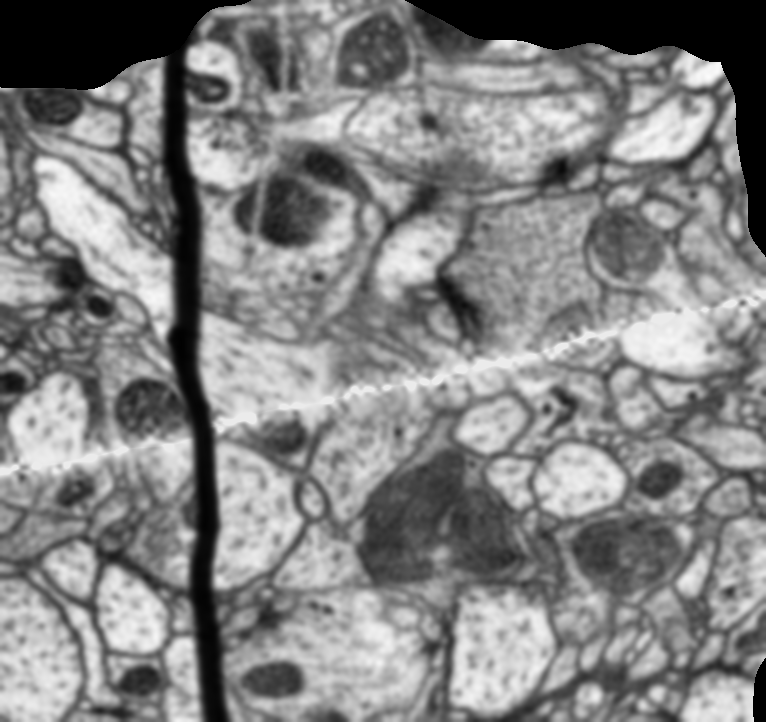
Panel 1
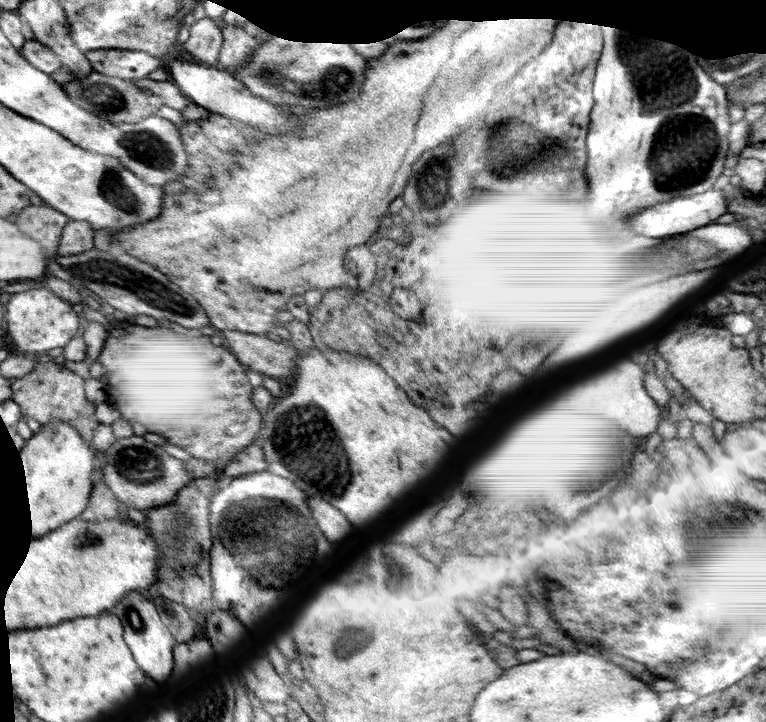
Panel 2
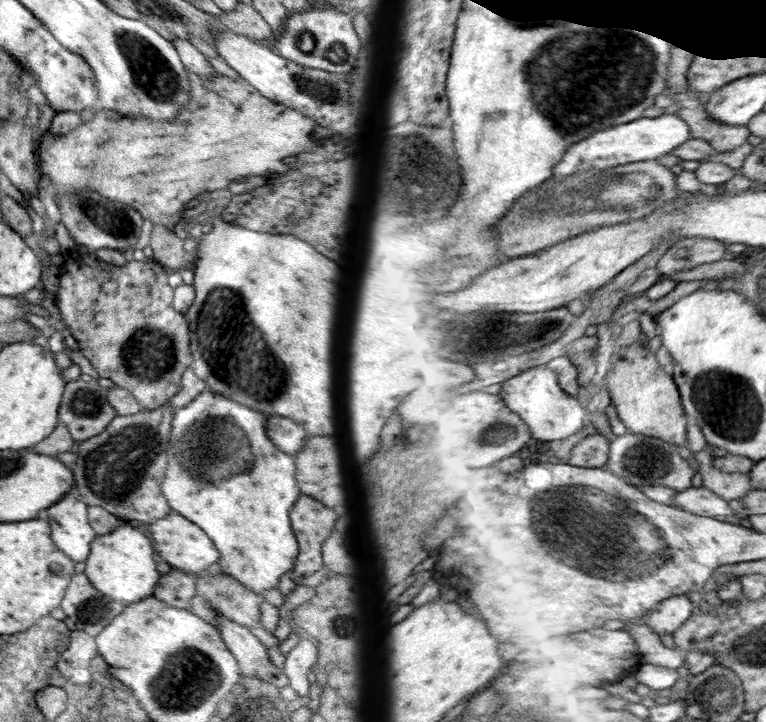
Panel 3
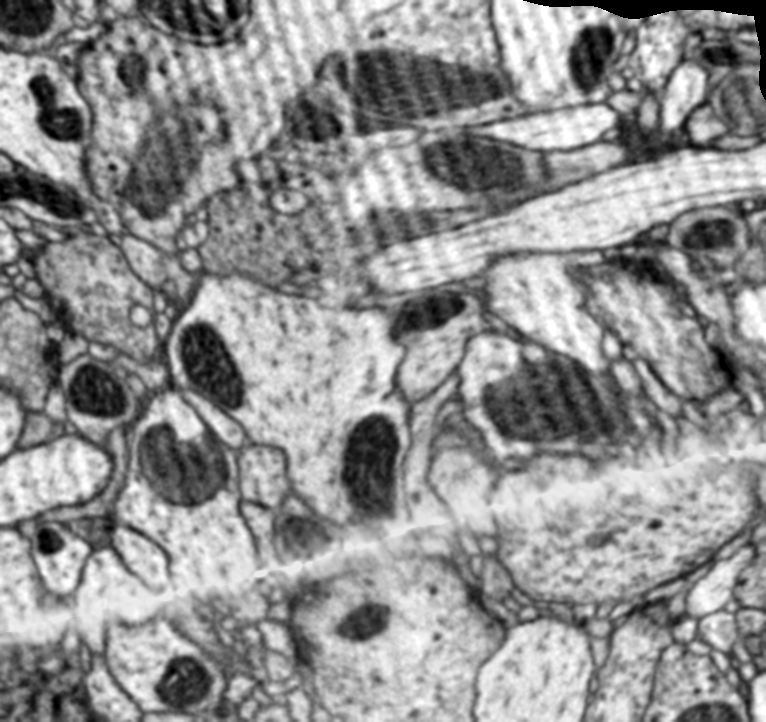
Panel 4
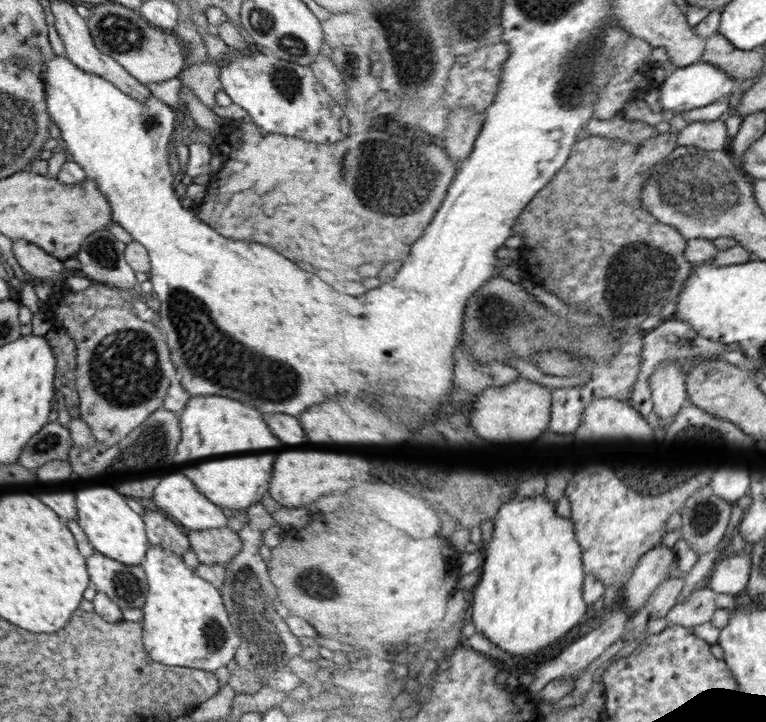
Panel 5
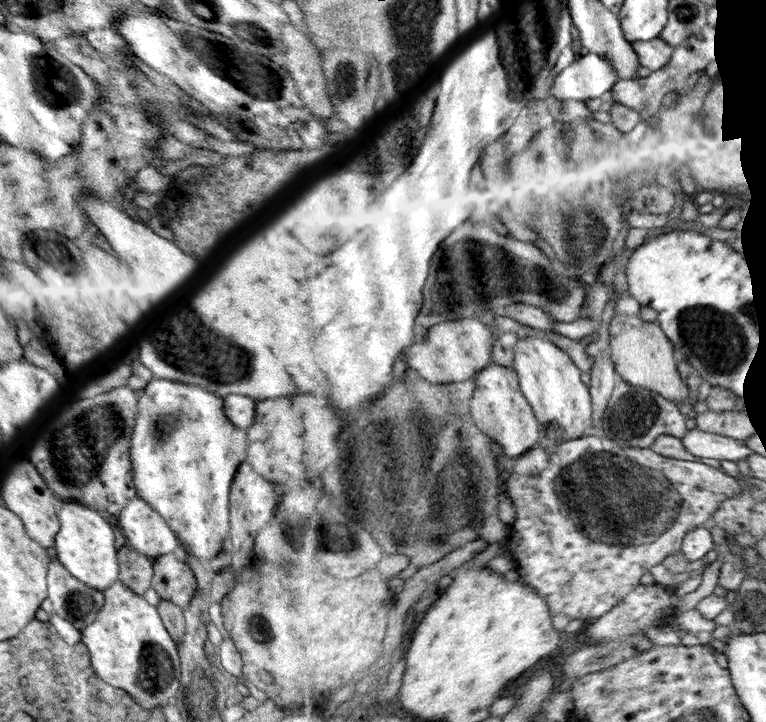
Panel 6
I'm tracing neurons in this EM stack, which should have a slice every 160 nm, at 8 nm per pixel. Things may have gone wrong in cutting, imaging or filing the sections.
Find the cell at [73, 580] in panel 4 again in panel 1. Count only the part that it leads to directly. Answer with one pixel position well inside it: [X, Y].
[74, 565]

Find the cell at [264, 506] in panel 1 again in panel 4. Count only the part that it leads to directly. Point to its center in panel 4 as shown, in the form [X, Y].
[183, 487]

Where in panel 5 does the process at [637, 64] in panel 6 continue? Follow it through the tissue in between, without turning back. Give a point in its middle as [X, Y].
[650, 12]

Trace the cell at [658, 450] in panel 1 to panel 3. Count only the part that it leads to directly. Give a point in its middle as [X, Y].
[638, 460]

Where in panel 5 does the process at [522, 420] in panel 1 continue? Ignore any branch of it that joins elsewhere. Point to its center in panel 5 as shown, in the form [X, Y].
[520, 415]

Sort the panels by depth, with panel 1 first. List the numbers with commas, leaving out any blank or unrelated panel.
1, 5, 6, 3, 2, 4

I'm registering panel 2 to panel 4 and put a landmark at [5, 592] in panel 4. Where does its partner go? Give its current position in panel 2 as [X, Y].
[100, 682]

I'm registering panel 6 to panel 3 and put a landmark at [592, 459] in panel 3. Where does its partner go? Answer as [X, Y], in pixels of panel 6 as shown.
[598, 425]

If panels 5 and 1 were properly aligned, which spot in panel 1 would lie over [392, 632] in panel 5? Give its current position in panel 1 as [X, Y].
[370, 718]

